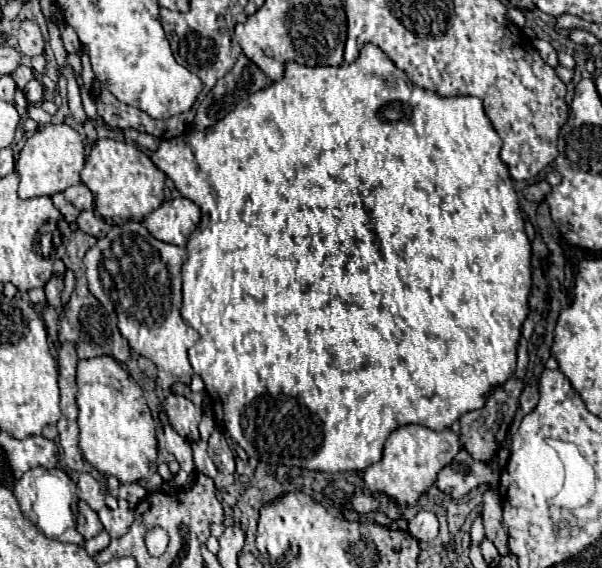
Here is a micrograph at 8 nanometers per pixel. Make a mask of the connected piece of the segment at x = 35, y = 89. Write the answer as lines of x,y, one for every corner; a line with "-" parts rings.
31,80
25,88
23,88
23,94
27,98
29,104
39,104
43,100
43,86
39,80

